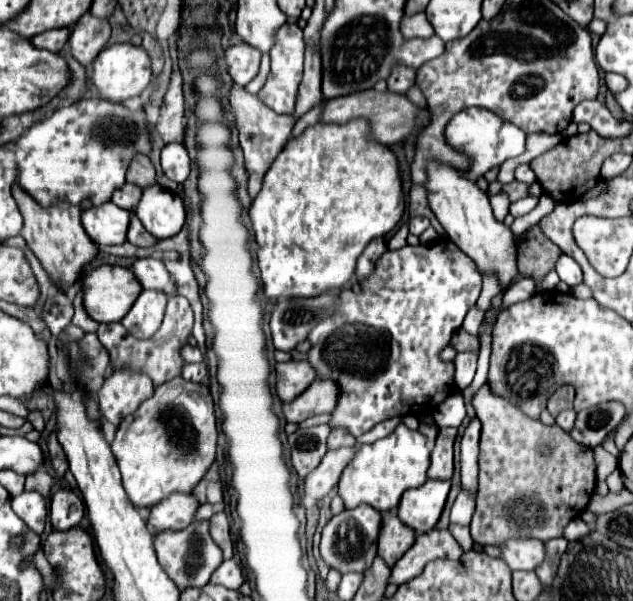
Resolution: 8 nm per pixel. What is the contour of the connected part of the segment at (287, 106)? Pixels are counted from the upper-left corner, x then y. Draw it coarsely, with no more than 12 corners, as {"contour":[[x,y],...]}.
{"contour":[[303,31],[275,33],[271,75],[259,91],[275,113],[295,111],[303,75]]}

